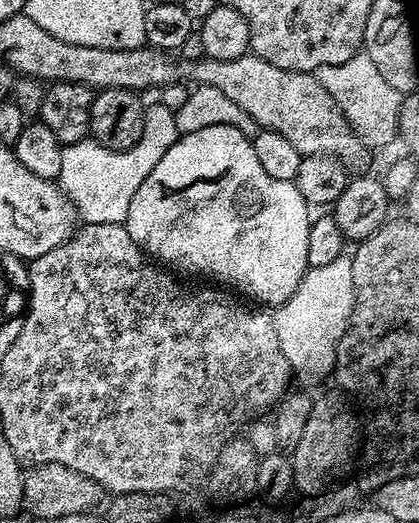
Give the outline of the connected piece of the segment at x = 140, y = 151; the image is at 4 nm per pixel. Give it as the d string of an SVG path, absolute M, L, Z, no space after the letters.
M156 101L152 108L148 107L143 112L143 119L141 136L128 151L111 151L91 138L64 147L58 186L84 223L123 223L130 201L134 193L138 193L138 185L146 181L150 169L158 165L162 153L176 143L176 112Z

